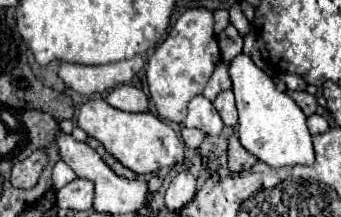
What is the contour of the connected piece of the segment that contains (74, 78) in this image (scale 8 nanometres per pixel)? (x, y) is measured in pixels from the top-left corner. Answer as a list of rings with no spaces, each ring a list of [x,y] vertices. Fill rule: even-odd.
[[[142,55],[110,65],[98,65],[98,67],[62,61],[58,75],[76,93],[94,95],[94,93],[104,93],[116,85],[128,83],[142,69],[142,65],[144,65]]]

